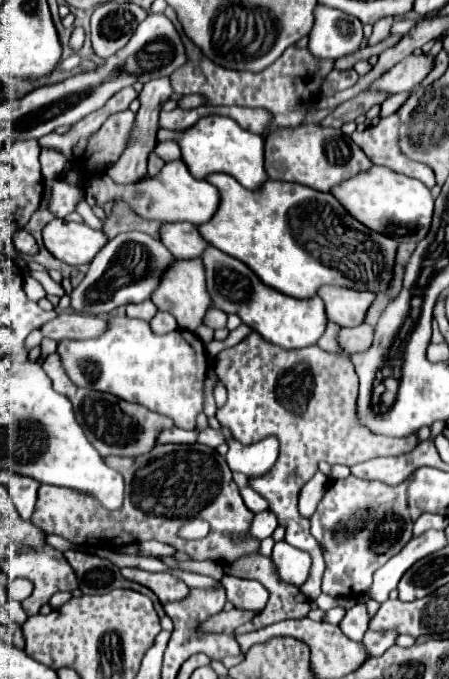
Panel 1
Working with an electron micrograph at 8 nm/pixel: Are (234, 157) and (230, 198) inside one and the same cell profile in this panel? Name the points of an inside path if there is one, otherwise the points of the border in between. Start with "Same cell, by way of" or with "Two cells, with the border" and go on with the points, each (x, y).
Two cells, with the border (206, 179), (211, 173), (226, 173), (237, 179), (247, 189), (252, 190), (260, 189), (261, 185), (264, 185), (269, 179)

